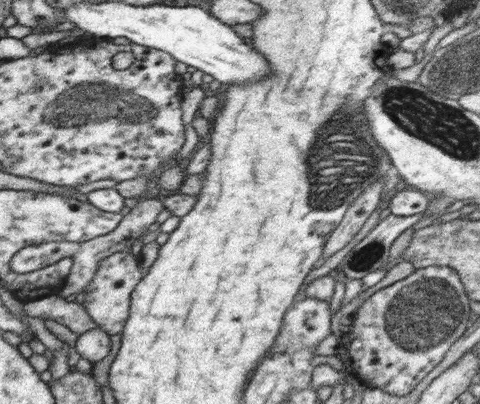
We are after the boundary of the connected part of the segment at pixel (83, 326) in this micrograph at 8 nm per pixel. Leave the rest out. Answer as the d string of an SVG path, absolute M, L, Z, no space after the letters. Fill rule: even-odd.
M60 295L44 296L44 299L25 301L23 312L28 317L54 319L80 336L91 329L98 329L81 303L68 302Z

